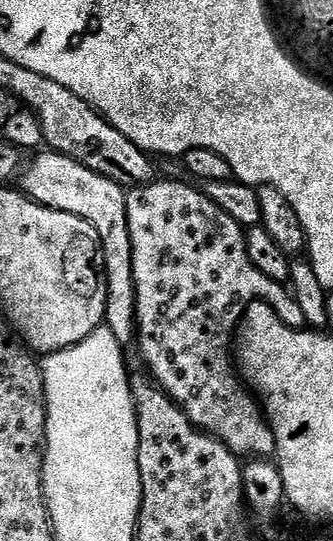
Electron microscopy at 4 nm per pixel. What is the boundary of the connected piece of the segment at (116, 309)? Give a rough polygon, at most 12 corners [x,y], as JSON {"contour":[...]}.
{"contour":[[38,152],[20,190],[96,228],[105,326],[135,341],[127,191],[67,154]]}

